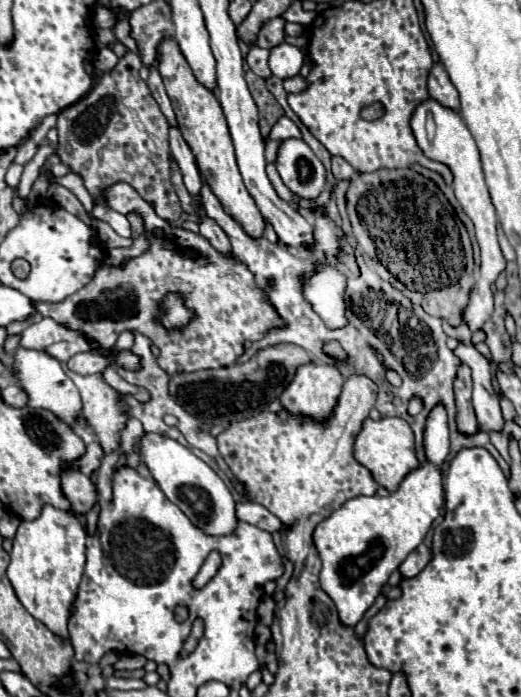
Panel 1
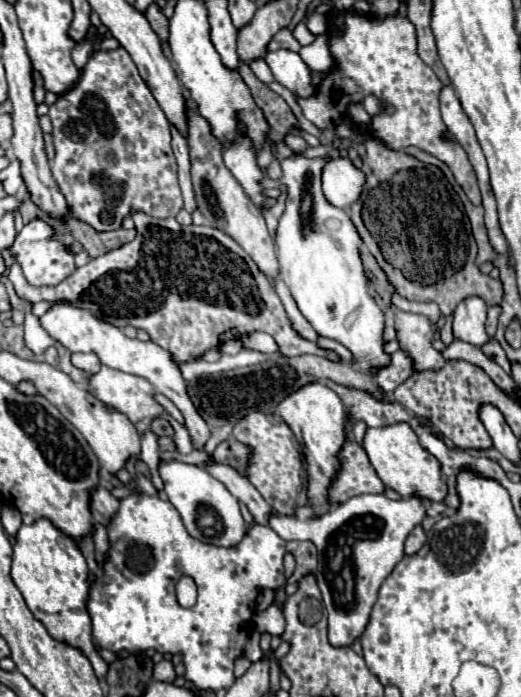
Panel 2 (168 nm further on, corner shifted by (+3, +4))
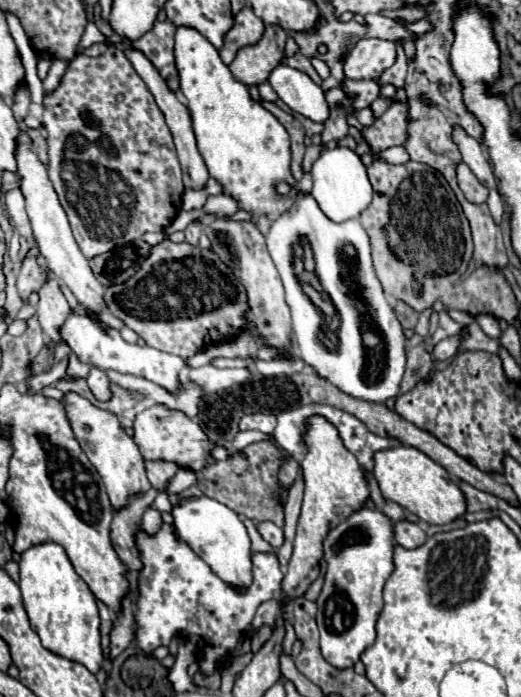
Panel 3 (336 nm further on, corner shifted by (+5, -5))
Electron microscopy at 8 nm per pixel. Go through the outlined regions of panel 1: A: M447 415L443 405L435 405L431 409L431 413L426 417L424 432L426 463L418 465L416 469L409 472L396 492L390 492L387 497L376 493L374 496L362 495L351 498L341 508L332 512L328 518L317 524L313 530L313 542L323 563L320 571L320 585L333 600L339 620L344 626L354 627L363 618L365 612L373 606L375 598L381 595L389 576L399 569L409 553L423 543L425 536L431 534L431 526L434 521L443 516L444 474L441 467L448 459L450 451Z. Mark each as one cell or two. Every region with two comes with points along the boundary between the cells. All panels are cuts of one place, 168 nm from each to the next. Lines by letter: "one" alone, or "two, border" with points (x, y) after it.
A: one

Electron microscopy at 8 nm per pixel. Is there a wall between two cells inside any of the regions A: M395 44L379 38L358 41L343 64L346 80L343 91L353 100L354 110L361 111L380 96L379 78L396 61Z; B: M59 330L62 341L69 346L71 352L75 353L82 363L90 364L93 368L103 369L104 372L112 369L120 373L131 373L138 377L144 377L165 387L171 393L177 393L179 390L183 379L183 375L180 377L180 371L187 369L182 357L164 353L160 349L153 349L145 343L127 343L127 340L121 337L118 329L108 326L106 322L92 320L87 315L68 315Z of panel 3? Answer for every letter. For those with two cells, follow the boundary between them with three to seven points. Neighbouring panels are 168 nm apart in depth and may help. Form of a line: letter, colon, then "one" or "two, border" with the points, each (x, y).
A: two, border (346, 78), (367, 78), (378, 82)
B: one

